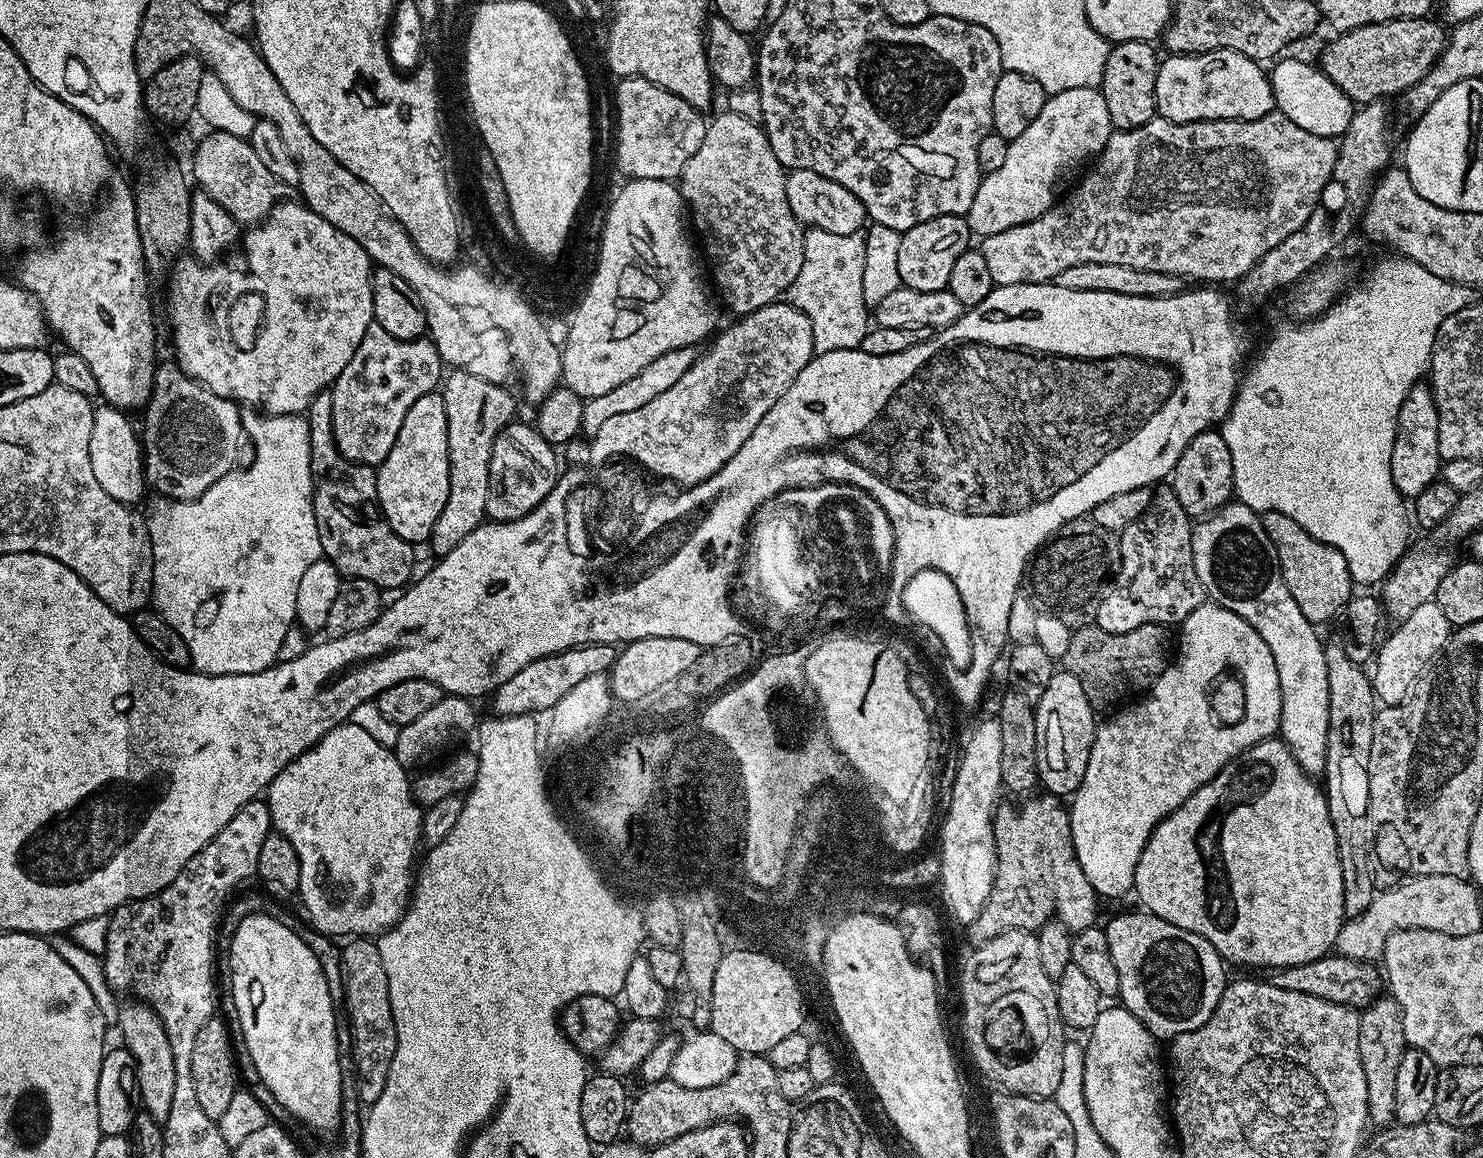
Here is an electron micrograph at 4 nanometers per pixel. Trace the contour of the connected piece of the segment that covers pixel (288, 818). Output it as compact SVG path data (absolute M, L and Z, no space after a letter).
M345 722L340 724L334 730L330 730L322 737L322 739L315 744L313 748L308 748L304 753L297 758L294 762L290 762L290 766L286 766L283 770L273 778L272 783L268 785L266 789L266 799L268 801L268 809L272 815L272 827L275 829L279 835L284 836L290 843L294 846L294 850L298 854L298 862L300 863L300 890L298 893L298 900L301 900L304 903L304 908L308 911L307 919L310 921L310 924L317 931L324 933L325 935L331 938L376 938L381 934L388 931L393 924L397 924L401 918L404 917L404 911L408 908L408 901L412 895L412 890L414 887L414 868L408 864L412 864L416 860L416 843L419 845L422 840L422 808L418 803L415 795L413 785L410 783L410 776L408 780L409 773L404 769L401 764L398 762L395 751L388 748L385 744L379 744L376 739L373 738L370 734L366 734L366 730L362 730L362 726L351 722Z

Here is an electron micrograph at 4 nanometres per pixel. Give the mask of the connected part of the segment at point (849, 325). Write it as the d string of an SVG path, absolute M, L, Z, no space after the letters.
M809 227L804 234L804 257L798 278L788 287L787 303L810 318L813 353L859 348L870 327L870 306L862 294L862 270L866 266L864 232L830 234Z

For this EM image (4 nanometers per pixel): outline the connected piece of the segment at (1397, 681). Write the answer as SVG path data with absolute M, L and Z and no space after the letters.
M1435 600L1426 602L1426 606L1418 606L1410 618L1399 621L1392 633L1383 637L1378 651L1374 657L1376 669L1371 669L1370 679L1372 691L1376 693L1376 699L1381 705L1401 704L1408 699L1417 680L1422 673L1443 652L1449 636L1454 629L1452 623L1442 614L1442 606L1438 606Z

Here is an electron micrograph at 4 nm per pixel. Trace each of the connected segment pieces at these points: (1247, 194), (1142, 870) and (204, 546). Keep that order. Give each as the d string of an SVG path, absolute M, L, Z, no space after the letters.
M1273 110L1257 120L1199 120L1179 124L1173 120L1157 118L1137 128L1113 131L1112 137L1106 142L1099 156L1095 157L1094 163L1083 173L1084 181L1082 176L1079 183L1063 199L1053 204L1050 210L1046 210L1046 214L1025 224L1010 226L1010 230L1002 230L1002 234L983 237L979 241L978 251L986 258L990 278L996 286L1047 284L1055 281L1056 276L1062 274L1062 270L1068 269L1069 266L1078 266L1081 262L1118 262L1122 266L1134 266L1138 270L1154 270L1158 274L1170 274L1181 278L1193 276L1196 282L1216 282L1212 280L1235 282L1241 280L1268 250L1274 250L1278 242L1283 242L1284 239L1290 238L1290 234L1294 234L1294 230L1302 230L1302 226L1306 226L1310 214L1314 214L1317 204L1320 203L1320 195L1326 182L1332 180L1332 174L1336 171L1337 151L1338 144L1333 137L1310 134L1310 130L1294 126L1294 122L1290 122L1290 118L1286 118L1286 114L1282 114L1279 110Z
M1273 738L1264 740L1260 744L1255 744L1253 748L1246 750L1236 760L1232 760L1228 763L1214 779L1210 782L1206 782L1206 786L1202 786L1194 794L1190 794L1190 798L1186 798L1186 802L1182 806L1178 806L1178 810L1171 812L1161 824L1156 825L1155 830L1150 834L1150 838L1142 850L1142 858L1138 858L1134 896L1137 896L1137 898L1148 907L1145 909L1147 909L1151 915L1162 918L1174 926L1182 926L1182 930L1190 930L1194 934L1206 938L1219 950L1220 955L1224 957L1229 965L1245 964L1248 968L1268 968L1267 970L1275 970L1278 968L1285 968L1286 966L1302 966L1306 962L1314 962L1318 958L1329 955L1329 953L1335 949L1336 939L1342 930L1346 917L1344 915L1344 891L1342 890L1342 862L1338 858L1338 838L1334 838L1334 822L1330 822L1330 810L1328 809L1328 798L1325 789L1321 787L1313 777L1307 776L1304 773L1302 766L1298 766L1294 754L1290 754L1290 750L1283 740Z
M244 410L240 413L240 422L243 431L250 439L256 443L256 457L252 460L249 468L241 467L239 470L228 472L222 478L218 478L218 482L214 482L214 486L210 486L210 490L206 490L206 494L199 496L197 500L169 500L167 498L156 498L152 504L152 509L146 514L146 527L149 542L151 544L151 560L153 562L153 580L152 580L152 597L151 603L154 605L155 611L159 612L162 619L170 622L170 626L174 626L174 630L178 630L178 634L182 638L182 642L186 642L186 646L190 650L190 658L192 659L191 667L198 672L205 672L207 676L225 676L226 674L254 674L255 672L264 672L267 668L273 667L281 659L280 648L283 646L283 639L286 638L288 632L293 631L296 624L296 603L298 602L298 582L302 582L302 574L306 574L309 566L314 566L314 562L322 559L320 551L320 539L318 538L318 522L314 518L314 506L312 505L312 485L314 477L312 474L312 459L310 458L310 430L308 429L307 419L303 415L294 416L270 416L259 410Z

